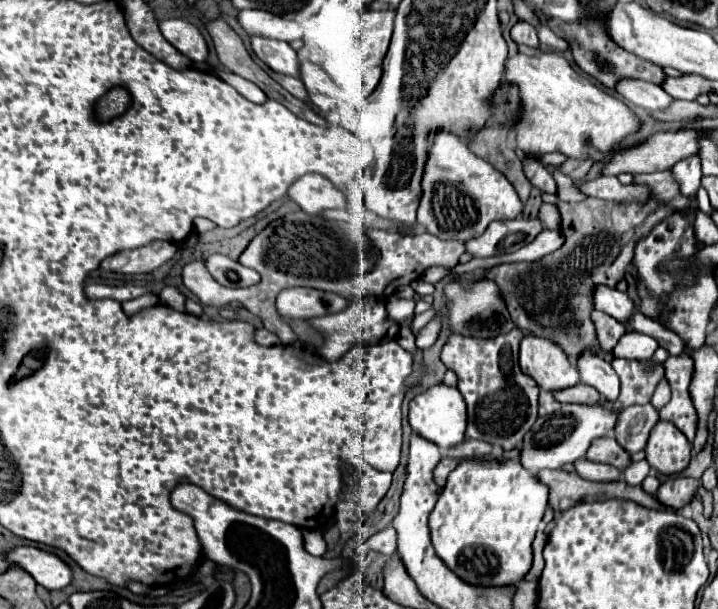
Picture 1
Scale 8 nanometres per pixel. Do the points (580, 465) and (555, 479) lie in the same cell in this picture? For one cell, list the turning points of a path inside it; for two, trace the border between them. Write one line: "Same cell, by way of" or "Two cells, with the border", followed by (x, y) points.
Two cells, with the border (575, 471), (581, 478), (595, 482), (610, 482), (623, 478)

